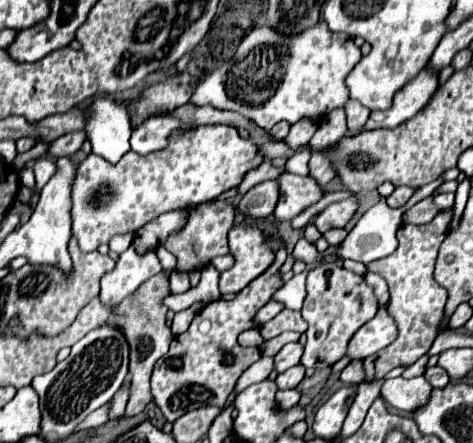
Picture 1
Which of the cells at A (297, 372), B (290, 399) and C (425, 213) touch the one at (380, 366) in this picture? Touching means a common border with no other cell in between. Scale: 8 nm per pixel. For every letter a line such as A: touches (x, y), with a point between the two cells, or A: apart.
A: apart
B: apart
C: touches (422, 224)

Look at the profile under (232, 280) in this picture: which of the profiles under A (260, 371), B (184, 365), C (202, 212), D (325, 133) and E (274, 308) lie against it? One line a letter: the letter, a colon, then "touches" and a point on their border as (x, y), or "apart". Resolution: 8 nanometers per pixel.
A: apart
B: touches (260, 274)
C: touches (227, 237)
D: apart
E: apart

